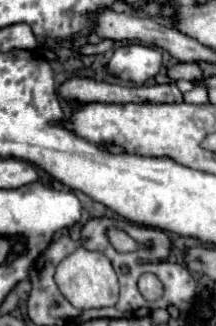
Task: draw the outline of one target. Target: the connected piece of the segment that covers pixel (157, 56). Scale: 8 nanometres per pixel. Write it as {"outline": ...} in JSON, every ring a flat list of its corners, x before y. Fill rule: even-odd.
{"outline":[[143,44,119,46,111,60,105,64,105,70,121,80,143,84,153,80,161,70,161,52]]}

